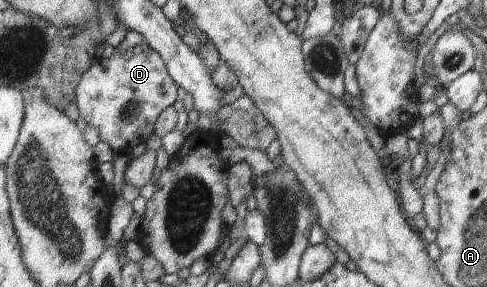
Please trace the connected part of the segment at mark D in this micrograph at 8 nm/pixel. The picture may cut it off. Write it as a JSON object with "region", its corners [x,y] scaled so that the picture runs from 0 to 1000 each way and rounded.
{"region":[[[296,143],[263,171],[238,167],[224,202],[214,202],[183,233],[158,296],[154,355],[164,408],[181,439],[195,443],[197,456],[203,456],[205,484],[214,498],[222,498],[234,530],[253,530],[267,544],[275,512],[308,484],[329,394],[343,373],[363,369],[366,307],[368,296],[345,254],[333,199]]]}

